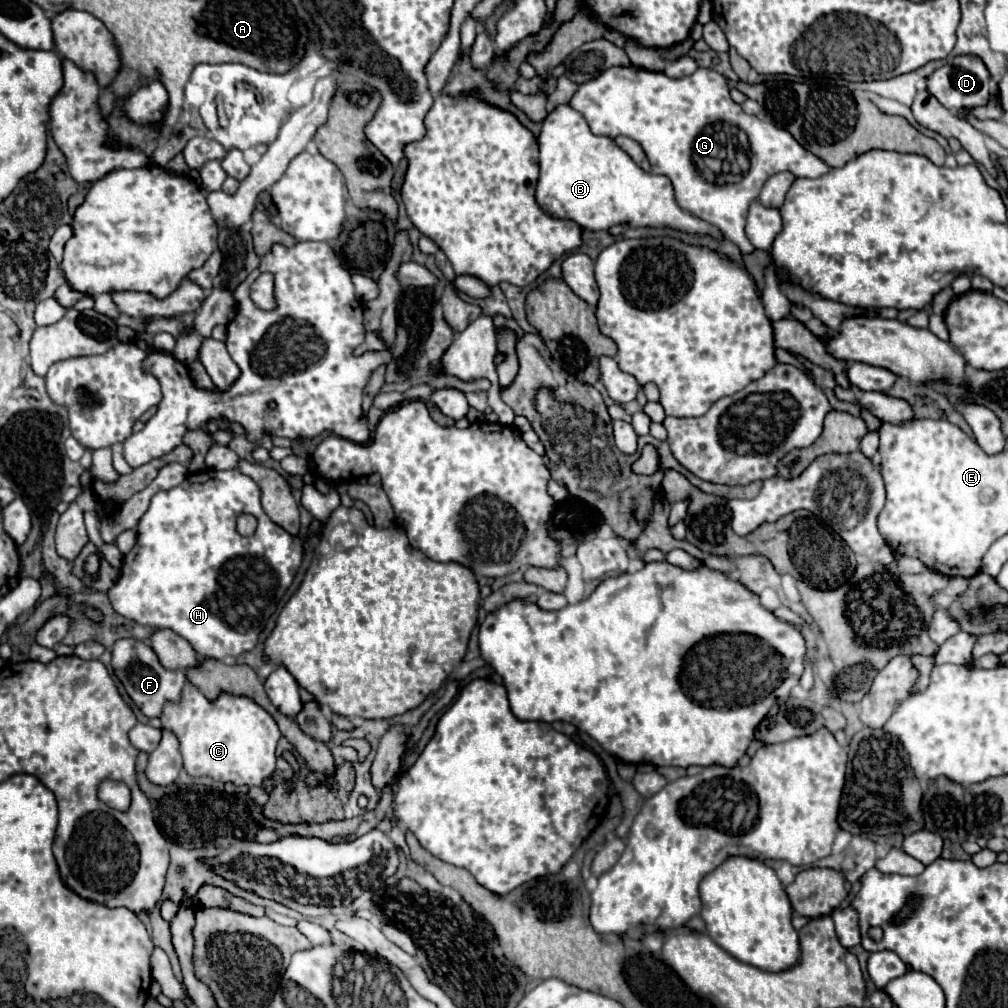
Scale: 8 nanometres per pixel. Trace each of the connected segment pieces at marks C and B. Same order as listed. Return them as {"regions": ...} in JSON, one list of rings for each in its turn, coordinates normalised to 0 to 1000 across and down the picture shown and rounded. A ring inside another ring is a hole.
{"regions":[[[[185,677],[185,681],[181,683],[181,688],[179,688],[179,694],[163,698],[159,712],[161,712],[161,720],[177,732],[179,748],[183,752],[183,762],[190,770],[208,770],[212,774],[230,776],[234,780],[242,780],[242,778],[258,780],[274,760],[272,746],[274,746],[274,736],[278,732],[278,724],[276,724],[274,716],[270,714],[270,710],[244,690],[218,688],[218,692],[214,696],[206,696],[204,690],[194,681]]],[[[554,105],[538,123],[536,177],[532,183],[532,200],[544,214],[569,218],[579,228],[603,228],[611,222],[625,226],[663,224],[681,232],[718,238],[718,232],[706,222],[679,210],[669,196],[667,181],[661,175],[639,171],[615,149],[607,137],[589,135],[575,111],[565,105]]]]}

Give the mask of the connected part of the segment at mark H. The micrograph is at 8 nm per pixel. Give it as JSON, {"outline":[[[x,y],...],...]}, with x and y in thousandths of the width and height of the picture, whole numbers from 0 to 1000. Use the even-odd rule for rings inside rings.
{"outline":[[[230,464],[230,466],[202,466],[202,468],[196,468],[196,470],[188,470],[181,480],[169,484],[169,486],[161,486],[157,488],[151,498],[149,498],[149,504],[143,508],[143,512],[139,514],[137,522],[135,522],[135,542],[131,546],[131,554],[129,556],[121,556],[121,563],[119,563],[119,573],[115,575],[115,579],[107,585],[107,593],[109,593],[109,599],[111,603],[121,609],[123,613],[135,617],[135,619],[141,619],[141,621],[147,621],[151,625],[159,625],[159,623],[169,623],[173,625],[177,631],[181,631],[183,635],[188,637],[188,641],[196,647],[196,651],[206,651],[206,653],[234,653],[238,651],[240,647],[246,647],[254,641],[256,637],[256,629],[260,627],[260,623],[264,621],[266,613],[272,609],[274,605],[274,597],[282,591],[282,587],[286,585],[286,581],[290,579],[292,575],[292,569],[296,565],[300,558],[300,536],[296,532],[290,532],[286,530],[282,524],[278,524],[276,520],[272,520],[260,506],[260,500],[258,500],[258,484],[256,480],[240,470],[238,466]],[[238,510],[252,510],[256,514],[256,524],[250,532],[242,534],[234,528],[234,514]]]}

